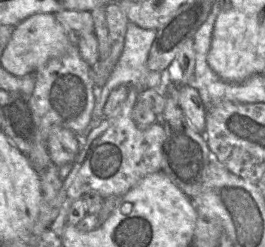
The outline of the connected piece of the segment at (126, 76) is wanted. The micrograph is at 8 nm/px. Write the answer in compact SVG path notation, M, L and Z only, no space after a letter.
M129 21L127 25L127 31L125 35L124 48L121 56L113 69L109 79L106 84L97 89L96 92L96 102L93 109L93 120L94 122L104 117L103 109L107 102L110 93L120 85L127 85L129 88L136 88L144 90L147 88L158 89L162 83L161 71L152 71L147 66L147 60L149 56L149 51L156 37L156 30L154 29L144 29L136 25L135 23Z

